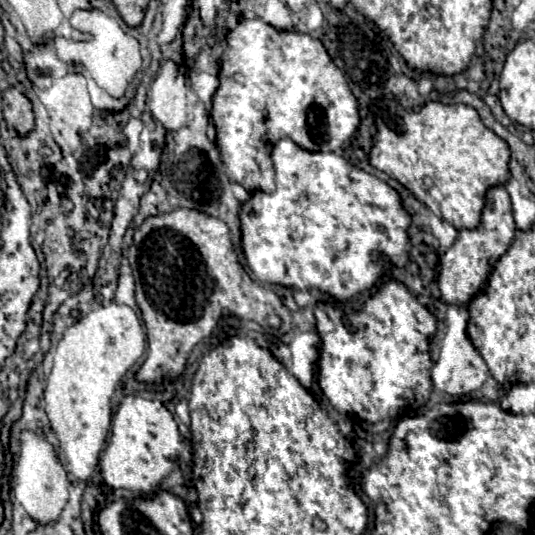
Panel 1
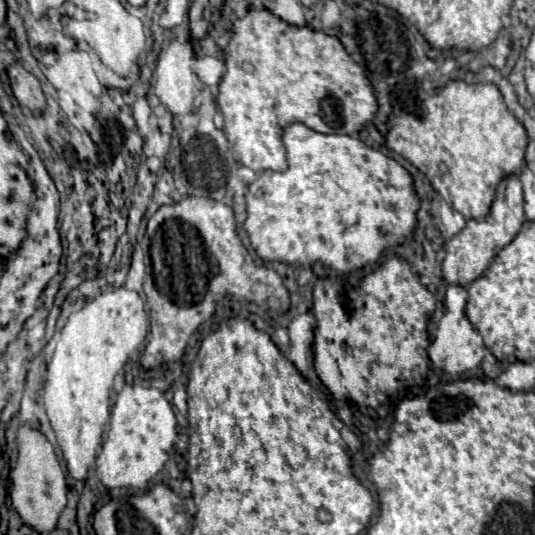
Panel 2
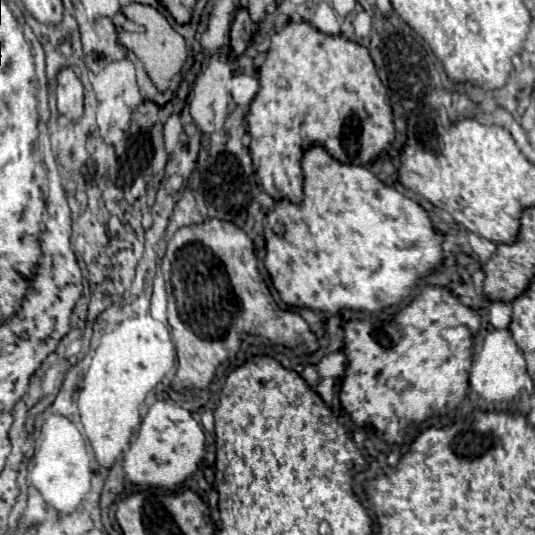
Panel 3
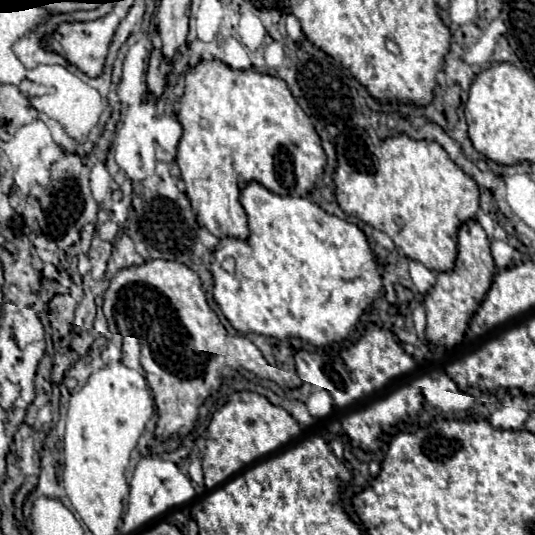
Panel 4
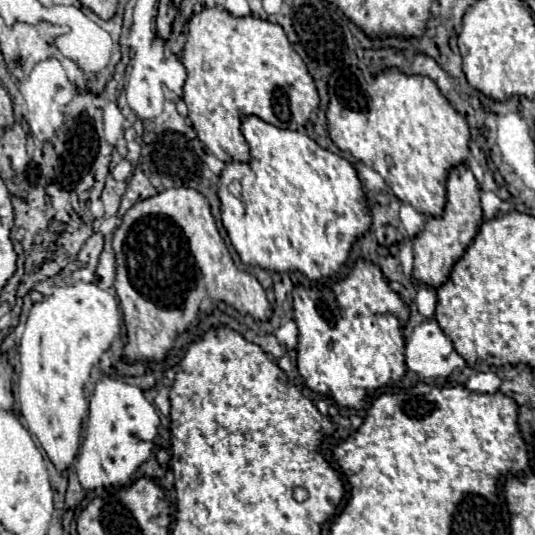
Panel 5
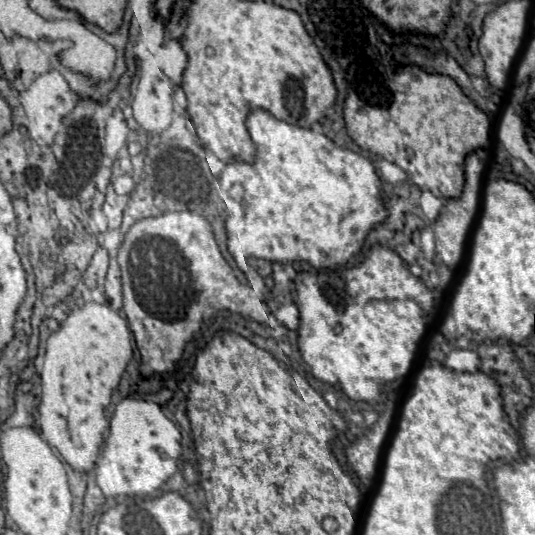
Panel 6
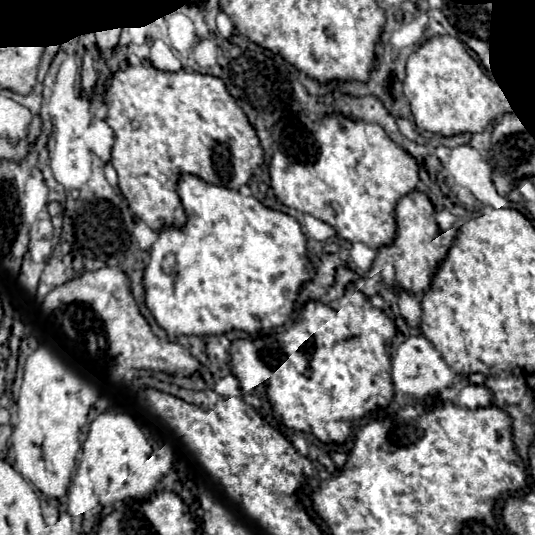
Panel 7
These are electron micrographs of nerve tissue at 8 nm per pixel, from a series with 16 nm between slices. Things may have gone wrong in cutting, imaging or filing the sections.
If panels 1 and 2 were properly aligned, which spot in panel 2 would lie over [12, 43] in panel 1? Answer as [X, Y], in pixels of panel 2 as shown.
[15, 20]

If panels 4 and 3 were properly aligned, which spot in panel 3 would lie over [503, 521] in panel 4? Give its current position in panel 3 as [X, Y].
[520, 526]

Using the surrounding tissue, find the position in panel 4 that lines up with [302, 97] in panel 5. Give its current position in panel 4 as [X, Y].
[306, 158]

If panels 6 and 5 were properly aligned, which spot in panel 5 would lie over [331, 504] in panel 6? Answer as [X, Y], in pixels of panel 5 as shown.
[303, 474]

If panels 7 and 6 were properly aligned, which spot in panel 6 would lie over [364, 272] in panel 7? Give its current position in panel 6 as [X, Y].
[431, 221]

